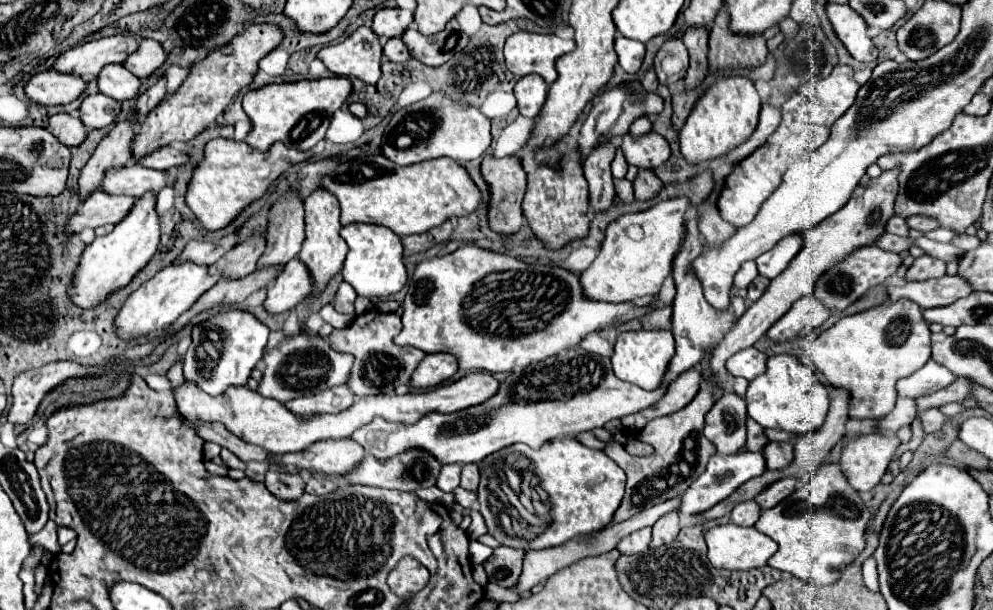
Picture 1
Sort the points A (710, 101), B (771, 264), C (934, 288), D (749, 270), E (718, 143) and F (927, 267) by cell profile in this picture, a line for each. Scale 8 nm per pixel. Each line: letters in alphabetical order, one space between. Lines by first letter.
A E
B
C
D
F

